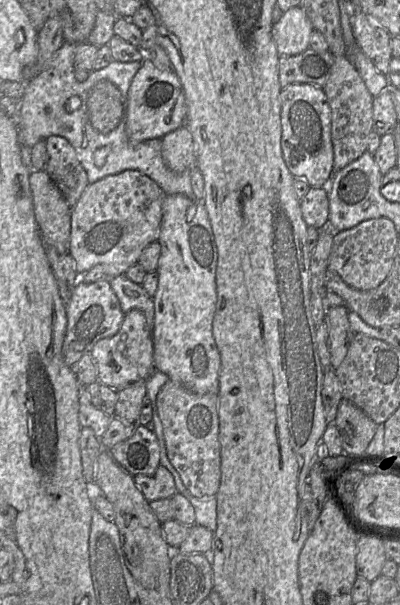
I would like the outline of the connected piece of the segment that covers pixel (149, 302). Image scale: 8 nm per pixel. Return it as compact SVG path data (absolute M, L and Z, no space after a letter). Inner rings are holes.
M125 274L111 278L109 282L119 300L121 310L125 314L133 309L143 312L148 324L153 328L155 316L153 298L148 296L141 284L134 283Z

